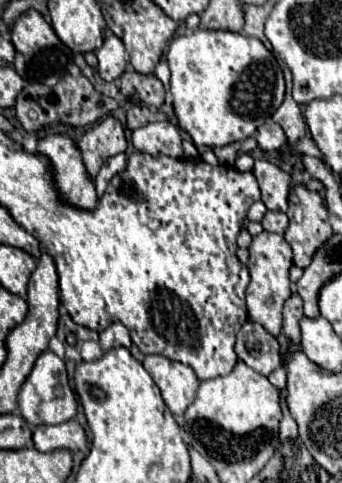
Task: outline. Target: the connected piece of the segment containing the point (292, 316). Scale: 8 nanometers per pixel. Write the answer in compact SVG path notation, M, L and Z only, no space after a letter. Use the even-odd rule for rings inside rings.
M294 292L286 304L284 304L284 336L288 342L294 342L294 344L300 344L300 320L304 318L304 312L302 312L302 298Z

